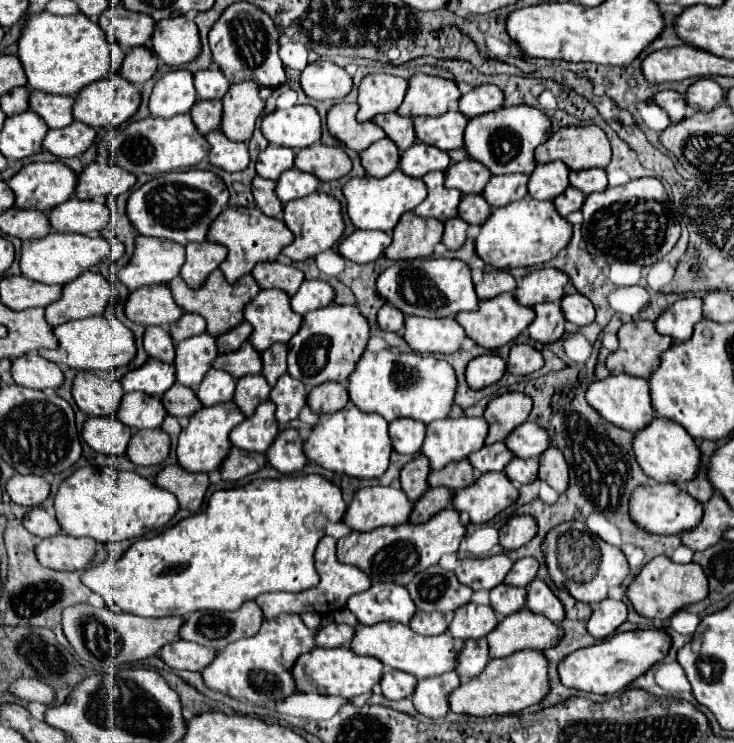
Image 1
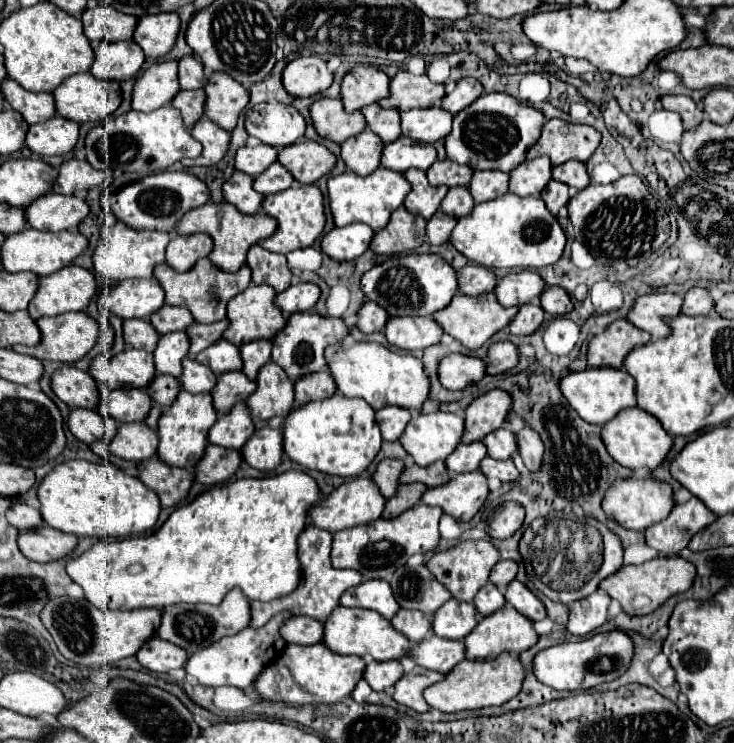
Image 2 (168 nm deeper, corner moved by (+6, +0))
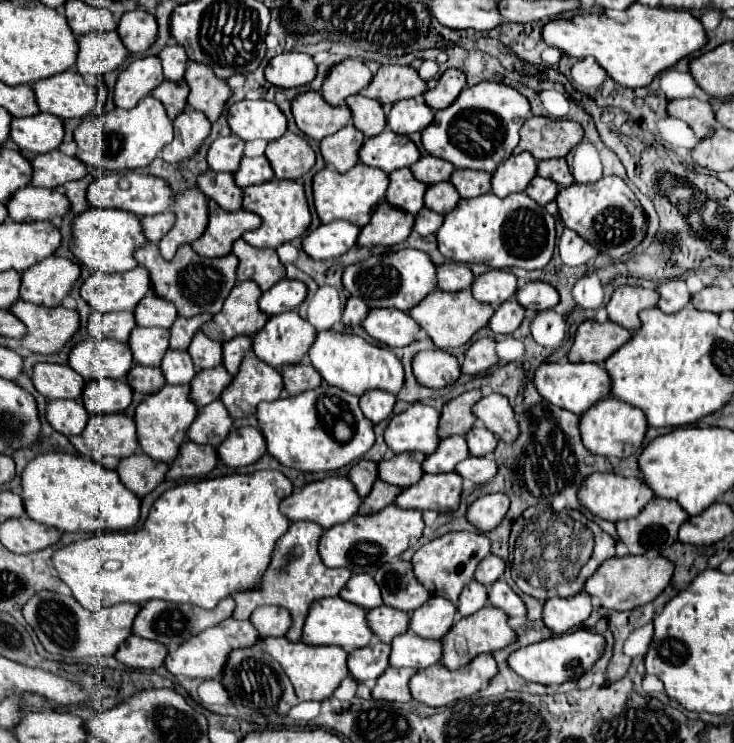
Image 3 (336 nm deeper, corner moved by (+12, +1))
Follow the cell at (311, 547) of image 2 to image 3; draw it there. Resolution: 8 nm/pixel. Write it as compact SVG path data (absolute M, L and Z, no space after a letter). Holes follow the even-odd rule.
M300 520L300 522L292 522L288 532L276 542L274 550L272 550L272 558L270 564L262 576L262 582L258 588L252 590L240 590L234 592L232 598L236 602L234 614L232 618L236 620L248 620L250 614L254 612L254 608L264 606L264 604L276 604L282 606L290 612L292 616L292 626L286 632L286 638L292 642L300 640L302 634L302 624L304 624L304 616L310 608L310 604L314 600L326 598L326 596L338 596L340 590L344 588L344 584L350 578L348 568L328 568L322 564L320 556L318 556L318 540L322 536L322 528Z

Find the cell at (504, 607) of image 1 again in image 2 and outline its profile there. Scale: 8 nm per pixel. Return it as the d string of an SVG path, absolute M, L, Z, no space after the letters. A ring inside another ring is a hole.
M486 583L486 585L478 591L478 595L474 597L474 605L476 605L478 613L486 617L486 615L492 615L492 613L496 613L498 609L502 609L502 607L506 605L506 599L504 599L504 595L502 595L492 583Z

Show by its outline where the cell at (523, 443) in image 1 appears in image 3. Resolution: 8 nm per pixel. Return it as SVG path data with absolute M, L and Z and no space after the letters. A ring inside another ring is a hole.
M474 426L466 434L466 442L468 442L468 450L470 450L472 456L486 456L486 454L494 452L498 438L492 432L488 432L488 428Z

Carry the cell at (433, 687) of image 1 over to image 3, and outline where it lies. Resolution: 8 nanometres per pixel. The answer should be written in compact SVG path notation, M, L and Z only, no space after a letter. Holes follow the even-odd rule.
M386 668L372 688L372 698L388 702L410 702L412 696L408 692L408 680L412 674L416 674L414 668Z

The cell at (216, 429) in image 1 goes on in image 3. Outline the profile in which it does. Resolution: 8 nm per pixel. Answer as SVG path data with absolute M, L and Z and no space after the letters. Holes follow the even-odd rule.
M164 384L158 392L146 396L134 412L134 422L136 422L136 434L138 434L138 444L144 454L148 454L156 462L166 462L170 464L176 454L180 444L186 440L186 430L196 418L196 406L188 398L190 386L188 384Z

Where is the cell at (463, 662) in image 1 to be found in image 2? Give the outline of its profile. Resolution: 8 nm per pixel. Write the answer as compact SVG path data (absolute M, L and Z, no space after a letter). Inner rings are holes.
M432 637L428 641L420 641L414 647L410 659L420 667L448 675L460 661L466 659L466 645L462 641L446 641L440 637Z

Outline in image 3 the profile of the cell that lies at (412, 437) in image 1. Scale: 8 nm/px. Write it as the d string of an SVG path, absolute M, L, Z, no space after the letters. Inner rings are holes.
M370 390L364 396L360 396L360 408L364 412L364 416L368 416L374 424L378 424L380 420L388 418L392 414L396 396L392 396L390 392L384 390Z

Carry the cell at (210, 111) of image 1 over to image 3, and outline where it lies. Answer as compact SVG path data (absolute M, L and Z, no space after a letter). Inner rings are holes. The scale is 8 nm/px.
M164 80L160 86L156 86L150 96L154 96L156 100L160 100L168 112L170 118L176 118L184 106L186 106L186 96L188 96L188 84L184 80L178 82L170 82Z

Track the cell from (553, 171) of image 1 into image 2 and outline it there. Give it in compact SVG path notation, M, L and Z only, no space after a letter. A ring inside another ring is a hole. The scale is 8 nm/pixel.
M538 157L534 161L524 161L510 173L510 193L520 197L540 197L546 185L552 181L552 163L548 157Z

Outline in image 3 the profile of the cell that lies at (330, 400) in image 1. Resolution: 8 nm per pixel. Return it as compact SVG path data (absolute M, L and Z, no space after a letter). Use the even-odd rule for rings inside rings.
M284 364L280 366L280 374L284 378L284 388L288 394L312 390L322 384L322 376L310 364Z

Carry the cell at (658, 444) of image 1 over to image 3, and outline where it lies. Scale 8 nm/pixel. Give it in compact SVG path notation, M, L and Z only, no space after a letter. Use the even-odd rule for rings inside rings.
M604 398L604 400L598 400L596 404L592 404L582 416L580 416L580 436L582 436L582 442L584 446L592 452L592 454L600 454L600 456L606 456L606 458L626 458L630 454L634 454L642 440L644 440L644 434L646 434L646 420L644 420L644 414L640 414L640 410L636 406L630 406L630 404L624 404L616 398Z

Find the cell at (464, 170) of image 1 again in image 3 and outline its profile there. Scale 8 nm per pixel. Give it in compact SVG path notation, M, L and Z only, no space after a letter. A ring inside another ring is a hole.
M424 156L424 158L420 158L416 164L410 166L410 170L412 170L414 178L420 180L420 182L424 182L424 184L444 182L454 172L452 164L448 164L446 160L436 158L436 156Z

